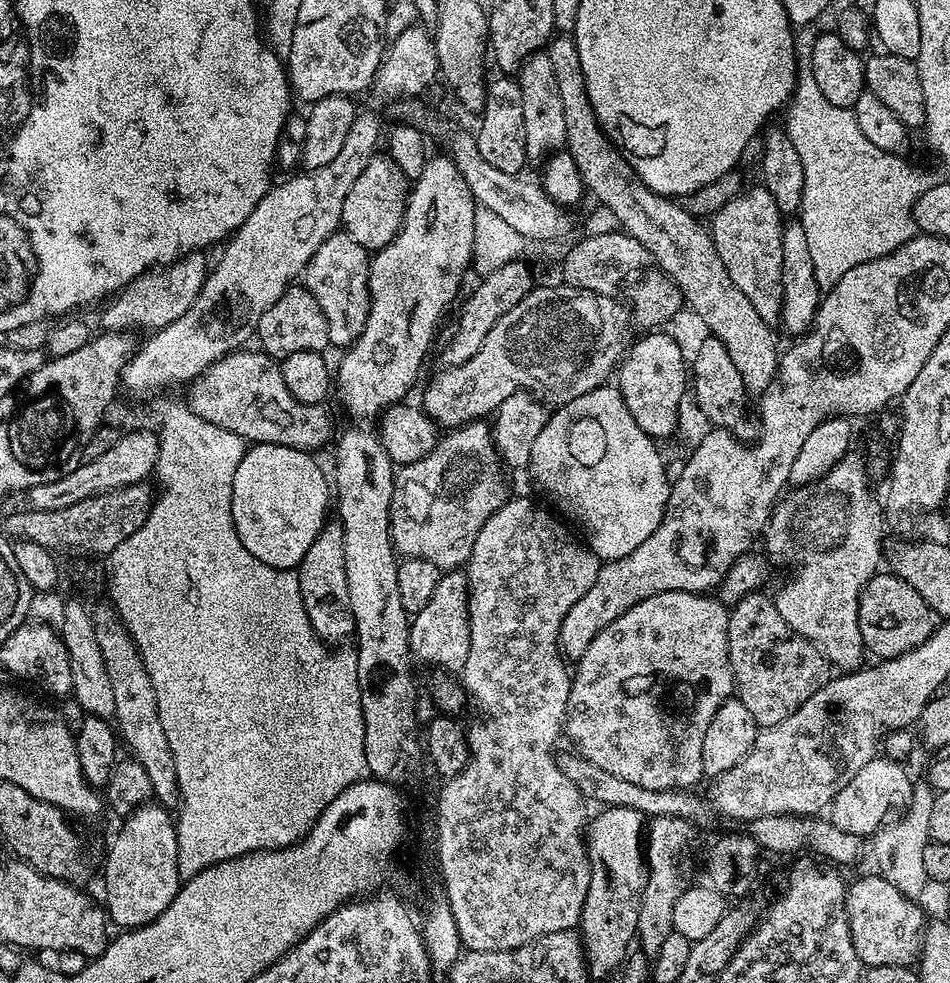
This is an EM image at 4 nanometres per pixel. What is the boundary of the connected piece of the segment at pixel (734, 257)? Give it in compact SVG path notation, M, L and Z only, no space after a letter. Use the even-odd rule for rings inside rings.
M762 186L745 187L717 212L710 216L712 241L726 266L726 274L734 286L754 302L754 310L762 314L768 324L775 325L780 319L782 292L782 234L785 221L778 210L778 202L770 190Z

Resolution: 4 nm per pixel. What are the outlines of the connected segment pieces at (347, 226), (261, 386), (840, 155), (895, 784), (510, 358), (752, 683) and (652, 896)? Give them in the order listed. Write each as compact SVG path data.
M376 154L354 186L350 186L350 194L346 194L346 202L342 202L342 218L340 219L343 231L354 238L363 248L379 250L395 238L404 217L404 207L408 201L410 180L404 176L402 170L387 154Z
M237 350L228 353L187 385L186 403L194 410L194 414L198 414L198 418L206 418L206 422L214 422L214 426L222 426L222 430L238 434L243 440L252 444L277 444L297 448L303 452L312 452L322 447L328 439L331 441L332 416L327 412L327 407L324 404L298 402L294 394L290 394L286 382L282 382L279 363L267 356L263 350L248 351Z
M804 30L796 36L796 89L786 105L788 140L794 142L794 150L802 158L802 170L806 174L804 197L802 198L802 223L806 230L806 242L810 245L810 255L814 261L814 274L822 290L833 288L846 274L848 268L862 266L874 258L882 258L907 240L917 235L912 217L912 207L922 191L920 172L912 164L903 160L903 155L894 152L880 152L872 146L859 130L856 115L851 108L839 108L822 95L818 82L814 82L812 73L811 31Z
M877 758L866 762L866 766L862 766L862 770L858 770L858 774L848 776L832 798L830 805L832 824L840 830L863 838L875 834L889 819L888 811L891 808L899 809L901 806L907 806L912 800L914 780L908 777L904 766L899 760Z
M563 282L549 288L533 287L514 310L506 310L506 314L494 322L494 330L486 334L486 342L482 342L472 358L453 368L440 370L429 382L422 401L424 412L437 425L444 427L445 424L445 429L451 430L473 418L487 417L487 412L495 413L516 391L531 392L548 402L565 402L605 387L630 347L630 312L618 301L616 296L599 296L594 290L582 290Z
M757 590L731 605L728 613L728 657L735 695L760 728L769 728L794 714L830 679L824 653L798 634L778 614L775 603Z
M655 817L646 834L646 867L648 878L639 900L637 940L643 952L654 958L668 936L673 932L674 904L684 892L686 881L682 878L682 870L678 858L686 848L690 838L691 823L678 817Z

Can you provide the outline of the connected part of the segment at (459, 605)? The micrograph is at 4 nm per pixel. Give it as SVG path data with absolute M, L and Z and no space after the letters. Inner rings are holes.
M448 570L441 575L430 602L411 617L408 625L408 651L432 670L460 674L466 666L470 652L470 626L468 625L468 578L463 571Z

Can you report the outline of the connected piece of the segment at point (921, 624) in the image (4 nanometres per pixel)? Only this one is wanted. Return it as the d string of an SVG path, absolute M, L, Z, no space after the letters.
M890 570L877 571L866 582L858 598L858 626L862 630L864 647L873 657L889 660L906 654L931 638L934 631L932 607L902 578Z

